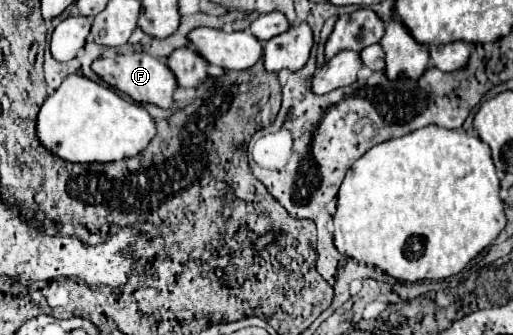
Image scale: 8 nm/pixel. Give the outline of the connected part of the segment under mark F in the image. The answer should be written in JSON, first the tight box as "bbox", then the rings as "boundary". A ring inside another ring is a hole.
{"bbox":[93,53,177,109],"boundary":[[[133,53],[133,55],[117,55],[107,59],[93,61],[93,71],[111,87],[127,93],[137,103],[153,103],[157,107],[169,109],[173,105],[173,93],[177,89],[177,79],[171,73],[171,69],[159,61],[157,57],[151,57],[149,53]]]}

